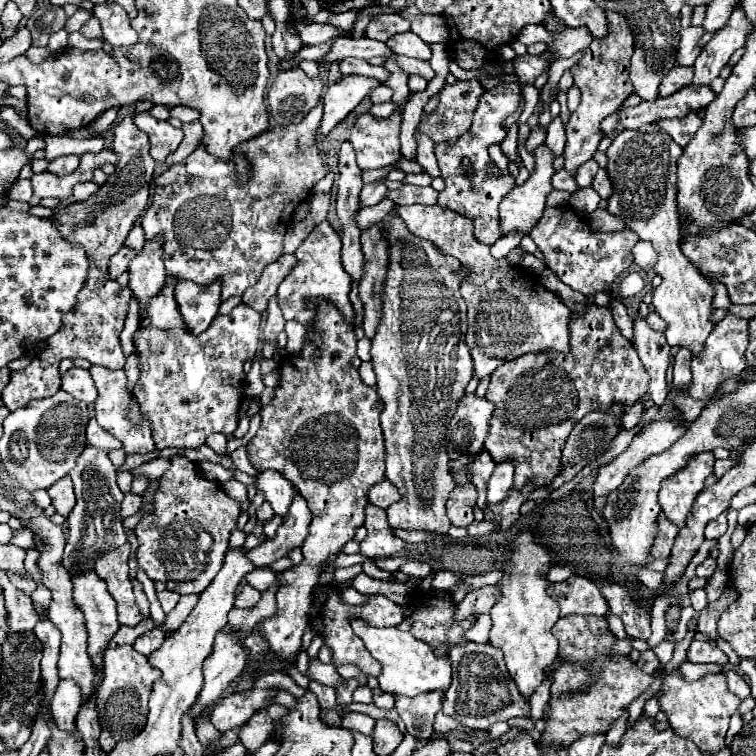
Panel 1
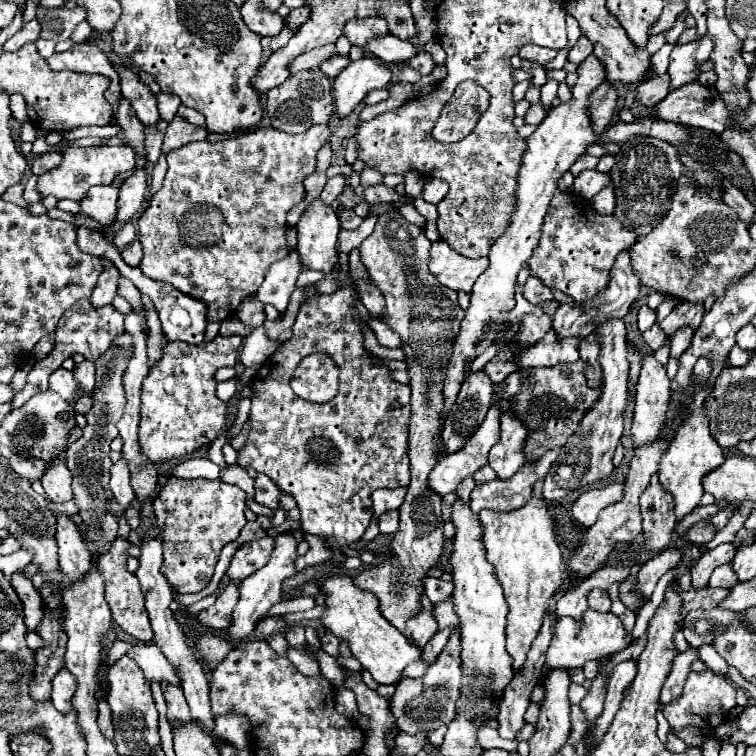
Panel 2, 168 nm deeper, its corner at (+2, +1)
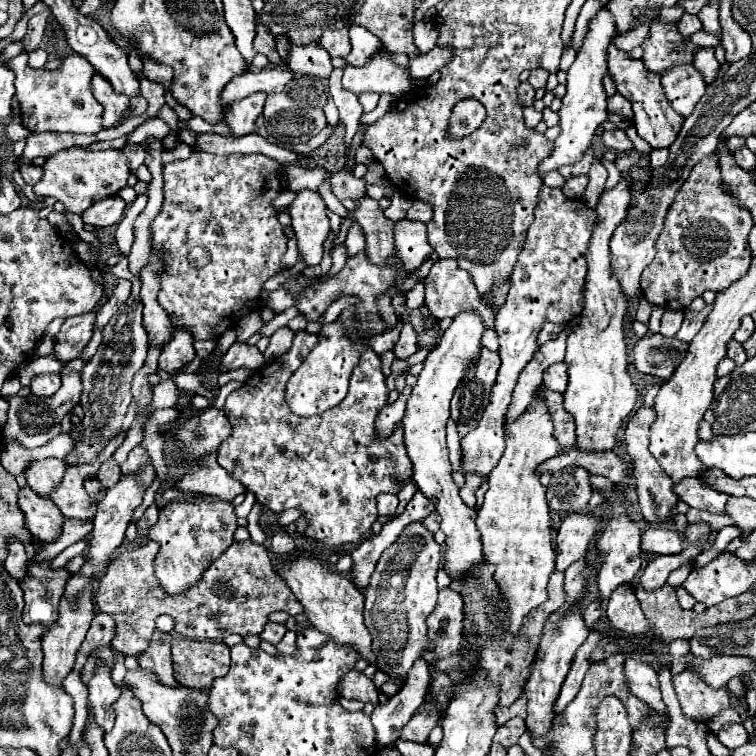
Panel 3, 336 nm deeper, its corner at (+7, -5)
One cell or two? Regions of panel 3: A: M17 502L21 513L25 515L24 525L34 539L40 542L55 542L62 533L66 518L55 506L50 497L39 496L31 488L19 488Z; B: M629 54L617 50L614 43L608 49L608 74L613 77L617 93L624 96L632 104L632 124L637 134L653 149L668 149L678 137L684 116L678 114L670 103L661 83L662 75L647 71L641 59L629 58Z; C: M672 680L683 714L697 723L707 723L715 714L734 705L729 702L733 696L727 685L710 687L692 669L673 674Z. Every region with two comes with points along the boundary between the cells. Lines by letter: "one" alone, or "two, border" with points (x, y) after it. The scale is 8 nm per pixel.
A: one
B: one
C: one

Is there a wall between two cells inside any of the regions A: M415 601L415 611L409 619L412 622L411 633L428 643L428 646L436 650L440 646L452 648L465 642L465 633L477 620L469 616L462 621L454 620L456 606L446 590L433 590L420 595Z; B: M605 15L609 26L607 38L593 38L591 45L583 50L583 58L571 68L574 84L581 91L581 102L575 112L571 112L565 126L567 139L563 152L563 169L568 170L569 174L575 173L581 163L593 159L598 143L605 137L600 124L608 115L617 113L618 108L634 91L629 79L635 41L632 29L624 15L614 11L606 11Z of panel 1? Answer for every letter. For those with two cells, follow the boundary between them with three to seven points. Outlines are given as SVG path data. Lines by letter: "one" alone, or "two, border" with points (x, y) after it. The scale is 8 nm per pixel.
A: one
B: one

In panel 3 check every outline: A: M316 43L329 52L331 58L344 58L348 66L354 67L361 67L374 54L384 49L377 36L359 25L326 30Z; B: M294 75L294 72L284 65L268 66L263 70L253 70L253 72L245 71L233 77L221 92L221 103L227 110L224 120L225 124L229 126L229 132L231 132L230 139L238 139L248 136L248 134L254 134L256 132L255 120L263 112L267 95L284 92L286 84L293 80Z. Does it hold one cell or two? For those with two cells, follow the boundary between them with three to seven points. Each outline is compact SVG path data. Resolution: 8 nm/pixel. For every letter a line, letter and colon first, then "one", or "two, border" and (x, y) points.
A: two, border (349, 27), (348, 38), (350, 48), (345, 58)
B: two, border (268, 94), (263, 91), (257, 91), (251, 95), (246, 95), (236, 99), (227, 109)

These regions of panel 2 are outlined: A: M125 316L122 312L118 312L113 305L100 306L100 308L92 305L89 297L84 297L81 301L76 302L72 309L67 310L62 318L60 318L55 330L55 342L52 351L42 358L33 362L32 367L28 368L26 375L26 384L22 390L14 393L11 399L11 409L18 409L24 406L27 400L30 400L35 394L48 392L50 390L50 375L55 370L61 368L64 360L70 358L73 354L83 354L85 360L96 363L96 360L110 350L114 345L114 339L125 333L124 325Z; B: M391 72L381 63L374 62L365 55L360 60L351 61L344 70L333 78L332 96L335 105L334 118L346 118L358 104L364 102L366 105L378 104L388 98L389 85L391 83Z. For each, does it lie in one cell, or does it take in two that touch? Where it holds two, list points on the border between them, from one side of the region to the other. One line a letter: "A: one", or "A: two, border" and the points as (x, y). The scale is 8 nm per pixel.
A: one
B: two, border (388, 87), (384, 86), (371, 90), (363, 98), (363, 101)

